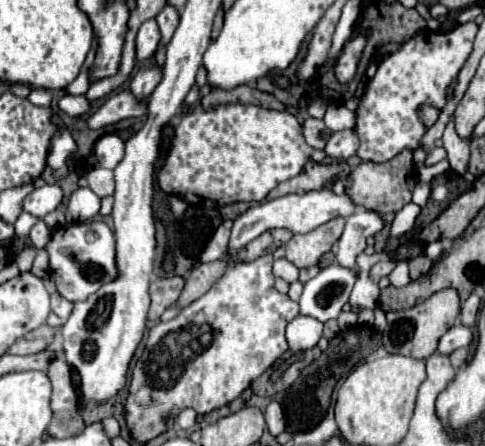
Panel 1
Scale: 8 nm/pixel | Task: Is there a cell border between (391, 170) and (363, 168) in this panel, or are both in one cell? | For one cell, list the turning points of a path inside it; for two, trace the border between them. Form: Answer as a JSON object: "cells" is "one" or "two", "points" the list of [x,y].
{"cells":"one","points":[[377,171]]}

